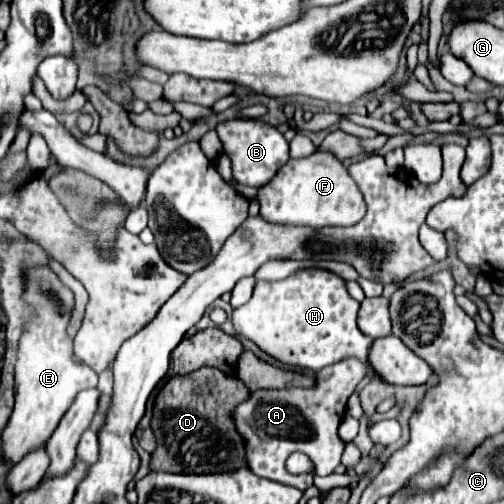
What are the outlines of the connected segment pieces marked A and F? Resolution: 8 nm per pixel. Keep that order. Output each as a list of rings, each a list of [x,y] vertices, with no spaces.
[[[344,359],[318,371],[316,387],[312,389],[298,387],[288,391],[254,391],[246,403],[236,407],[234,413],[236,429],[246,439],[250,471],[258,477],[306,491],[312,485],[312,475],[290,475],[284,467],[284,461],[290,453],[302,451],[316,465],[316,475],[334,473],[346,447],[346,443],[338,435],[338,417],[346,415],[346,401],[364,375],[366,369],[358,359]]]
[[[316,151],[304,159],[290,159],[276,177],[260,189],[236,185],[236,191],[244,197],[258,197],[260,217],[268,223],[296,225],[296,227],[328,227],[328,225],[354,225],[366,213],[366,203],[356,183],[348,175],[346,167],[334,159],[334,155]]]

